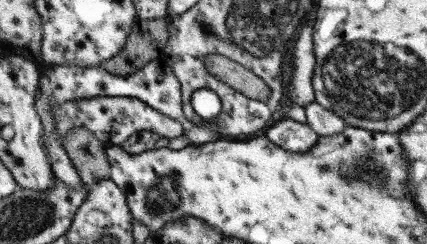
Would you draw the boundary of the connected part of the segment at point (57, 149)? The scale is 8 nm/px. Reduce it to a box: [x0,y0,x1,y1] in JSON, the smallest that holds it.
[34,58,218,189]

